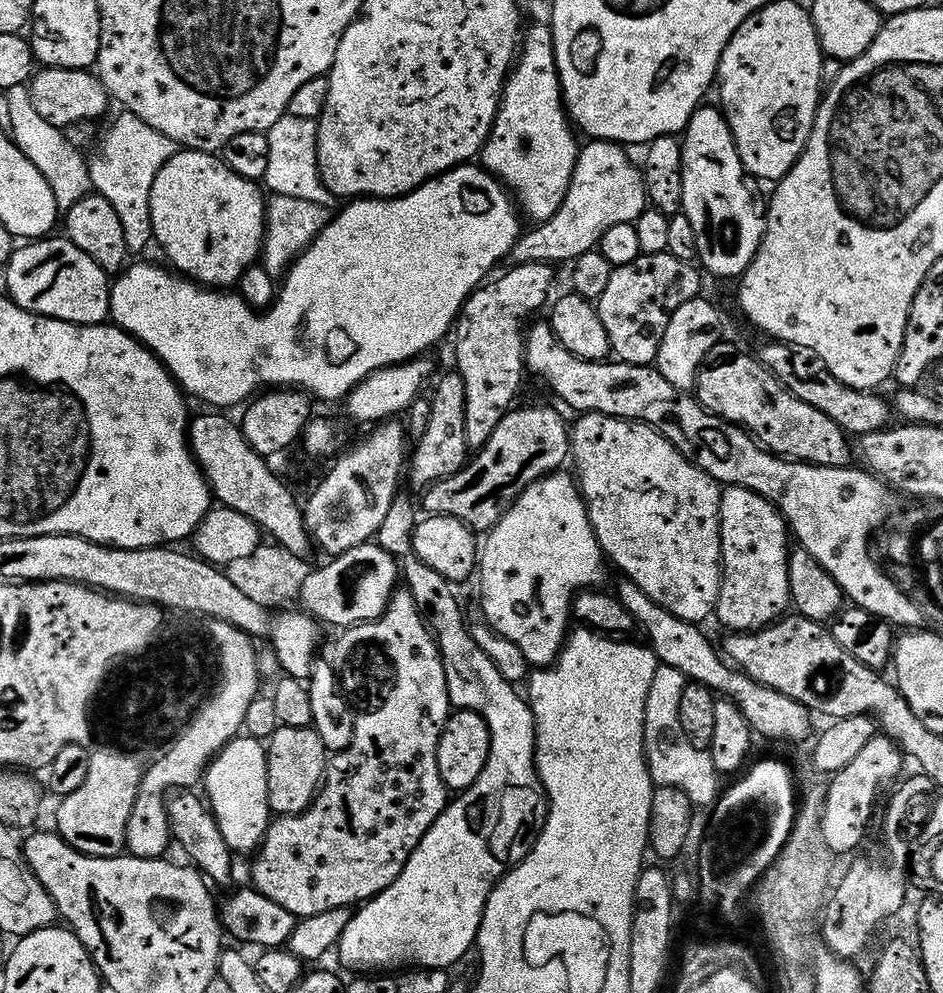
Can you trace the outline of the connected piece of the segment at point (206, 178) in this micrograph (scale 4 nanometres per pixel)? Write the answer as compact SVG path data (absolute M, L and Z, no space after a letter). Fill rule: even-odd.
M177 150L158 170L150 190L150 222L155 243L177 273L193 282L224 290L235 285L246 269L257 263L260 245L264 243L265 193L255 180L234 174L219 155L195 150Z

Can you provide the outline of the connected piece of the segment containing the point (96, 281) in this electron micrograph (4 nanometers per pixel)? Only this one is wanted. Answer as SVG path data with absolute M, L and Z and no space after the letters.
M56 235L21 243L12 253L2 268L8 299L35 316L49 316L75 324L105 323L112 302L109 273L66 235Z

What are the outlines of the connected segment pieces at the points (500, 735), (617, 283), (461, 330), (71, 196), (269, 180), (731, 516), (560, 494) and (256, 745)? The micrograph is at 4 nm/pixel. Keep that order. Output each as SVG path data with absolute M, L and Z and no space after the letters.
M408 554L402 560L402 580L408 589L408 593L414 598L414 602L421 610L421 613L426 614L427 623L430 625L431 631L434 633L434 639L440 646L440 657L442 658L442 670L446 674L446 690L448 691L448 703L453 709L463 710L465 712L477 712L480 717L486 722L488 733L490 734L490 754L486 758L486 766L482 766L482 774L478 774L478 778L474 778L474 782L469 788L463 789L457 798L449 799L445 804L444 809L438 814L438 818L434 818L434 822L426 830L426 834L422 834L422 838L418 842L418 846L410 854L410 858L406 862L406 866L402 866L402 870L398 874L398 878L394 878L394 882L390 882L390 886L386 886L376 896L371 896L369 900L363 901L353 911L350 922L346 924L346 930L342 930L340 935L340 943L336 945L335 955L340 955L340 960L348 968L353 968L353 973L356 974L388 974L393 970L403 969L405 966L412 968L443 968L451 969L451 964L455 960L460 960L468 952L468 947L471 949L476 943L476 932L480 929L480 919L484 913L484 903L488 900L488 895L492 893L492 888L504 877L504 873L512 868L515 864L520 864L522 858L526 858L526 854L532 849L532 844L539 836L542 826L548 817L548 791L544 788L544 783L540 781L540 775L536 769L536 719L532 713L531 703L523 695L519 696L517 685L511 684L506 678L502 678L502 674L498 674L498 666L494 666L494 662L490 662L490 658L486 658L486 654L478 646L478 642L474 642L469 625L464 625L464 612L460 609L460 600L456 597L456 592L453 585L443 576L438 574L438 570L434 570L430 566L426 566L426 562L422 562L417 556Z
M669 252L641 253L634 262L615 265L596 300L596 312L606 329L609 349L621 362L651 365L671 314L684 302L699 297L699 269Z
M515 264L508 268L501 276L493 275L479 288L475 288L465 298L464 305L460 307L460 314L454 321L454 368L464 383L466 442L472 450L484 445L486 438L494 434L494 426L498 426L508 409L513 407L515 400L512 399L515 398L524 376L526 377L526 325L544 303L549 303L548 291L552 288L554 268L551 264Z
M25 85L10 86L3 96L4 104L8 107L7 127L10 129L12 141L22 150L22 154L26 154L26 158L30 158L30 162L34 162L34 166L38 166L42 178L46 178L46 182L54 190L57 209L67 210L74 206L79 199L88 195L92 188L85 153L80 153L64 137L67 135L61 129L46 122L46 118L40 117L38 110L34 110L34 105L30 102L30 94Z
M286 114L268 128L266 135L268 153L263 187L272 194L290 194L290 198L306 198L310 202L331 205L334 197L320 180L320 171L316 165L316 120Z
M746 486L721 487L718 514L721 573L714 616L728 627L729 633L757 632L767 624L775 624L790 608L790 529L775 505Z
M564 470L549 472L547 476L526 486L520 497L506 510L506 514L502 514L498 523L488 529L483 537L482 551L478 556L483 623L514 642L514 646L522 650L529 665L551 665L560 655L569 631L568 618L573 611L573 597L581 589L599 585L599 580L604 576L604 564L606 557L600 551L600 543L596 541L579 484Z
M241 734L216 753L204 770L202 788L208 791L206 804L221 828L222 837L233 853L251 853L259 849L264 831L270 823L270 809L266 798L266 748L253 736Z

